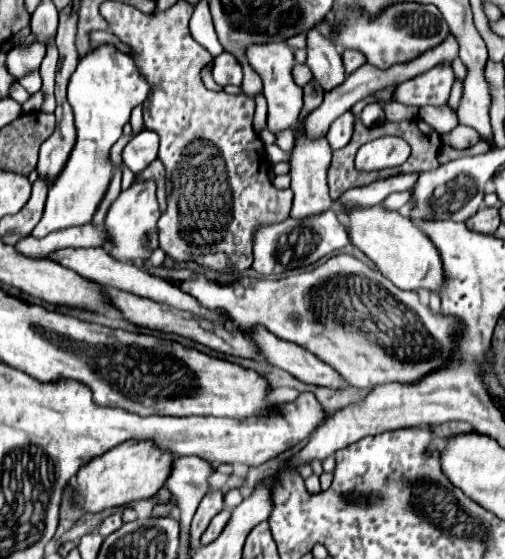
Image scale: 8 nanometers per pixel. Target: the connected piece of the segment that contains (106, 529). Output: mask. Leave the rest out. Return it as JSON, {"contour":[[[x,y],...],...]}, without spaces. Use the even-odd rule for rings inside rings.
{"contour":[[[114,512],[114,514],[106,516],[104,522],[100,524],[100,534],[102,534],[102,536],[110,536],[110,534],[116,532],[120,526],[122,526],[122,518],[120,518],[118,512]]]}

